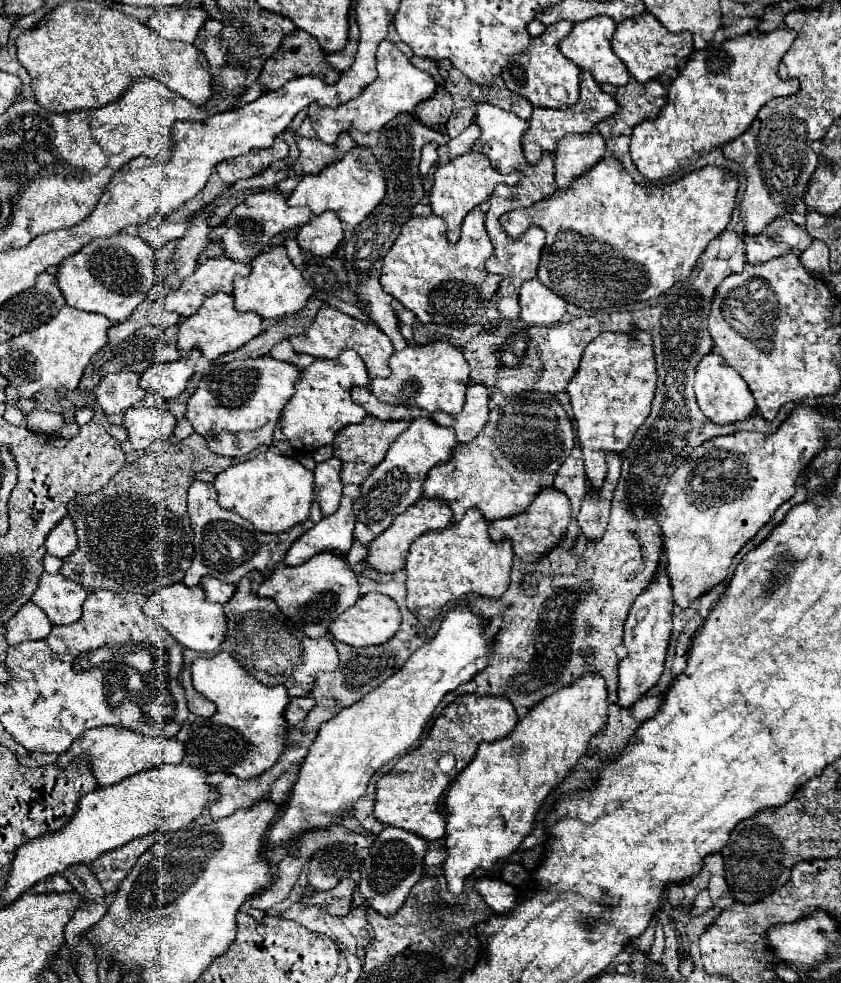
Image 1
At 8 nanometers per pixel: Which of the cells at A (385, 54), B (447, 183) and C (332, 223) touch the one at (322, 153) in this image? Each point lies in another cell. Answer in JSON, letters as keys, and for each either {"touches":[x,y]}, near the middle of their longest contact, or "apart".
{"A":{"touches":[323,141]},"B":"apart","C":"apart"}

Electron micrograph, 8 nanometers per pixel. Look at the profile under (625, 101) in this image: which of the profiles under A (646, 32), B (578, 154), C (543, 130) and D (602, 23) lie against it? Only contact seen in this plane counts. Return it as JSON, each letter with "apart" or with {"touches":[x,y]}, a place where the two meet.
{"A":{"touches":[643,83]},"B":{"touches":[600,134]},"C":{"touches":[616,104]},"D":{"touches":[615,85]}}

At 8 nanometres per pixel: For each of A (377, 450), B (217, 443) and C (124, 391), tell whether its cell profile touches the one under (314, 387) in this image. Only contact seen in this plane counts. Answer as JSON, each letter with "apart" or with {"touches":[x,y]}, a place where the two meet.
{"A":{"touches":[345,426]},"B":{"touches":[291,396]},"C":"apart"}

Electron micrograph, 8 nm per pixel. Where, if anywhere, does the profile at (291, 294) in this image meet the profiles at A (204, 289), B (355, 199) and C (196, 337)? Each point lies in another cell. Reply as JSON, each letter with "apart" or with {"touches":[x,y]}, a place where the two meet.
{"A":{"touches":[240,276]},"B":"apart","C":{"touches":[246,311]}}

